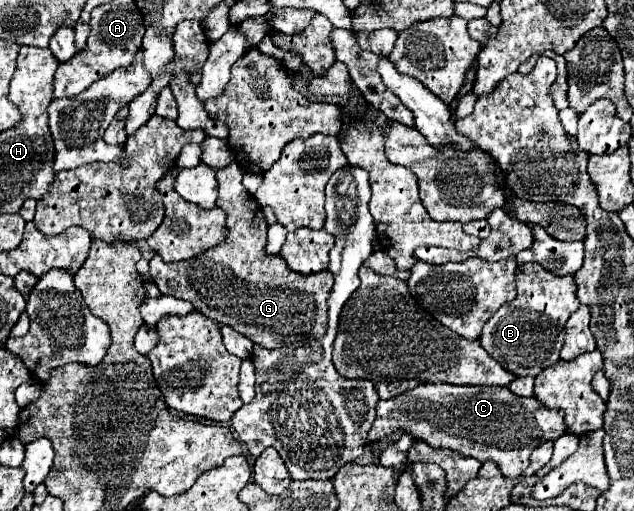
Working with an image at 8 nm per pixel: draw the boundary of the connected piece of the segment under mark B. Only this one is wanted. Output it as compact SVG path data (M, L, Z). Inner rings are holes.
M524 263L516 269L516 289L516 299L502 305L488 319L478 341L506 371L514 373L516 377L536 377L546 367L560 361L564 323L580 305L576 301L576 285L570 275L558 277L540 263Z

